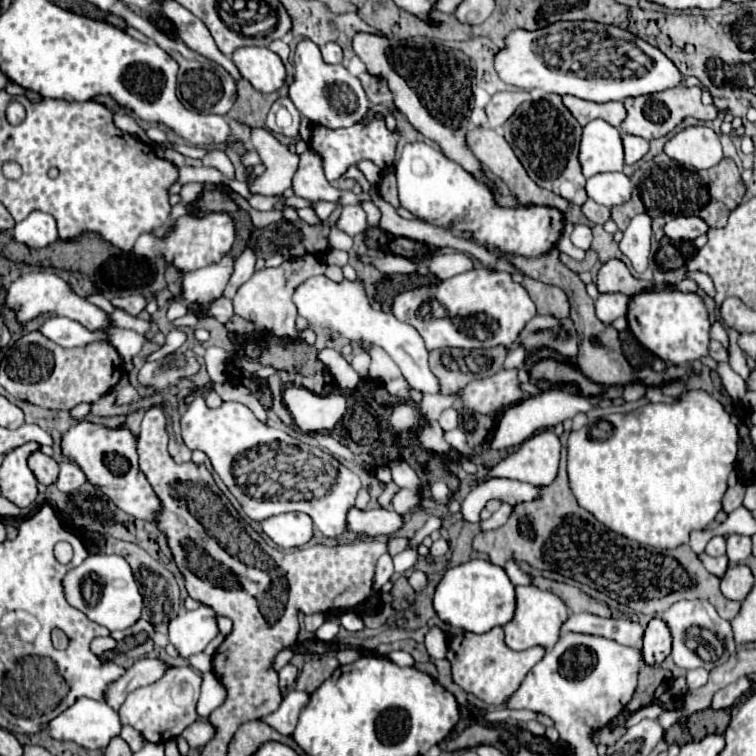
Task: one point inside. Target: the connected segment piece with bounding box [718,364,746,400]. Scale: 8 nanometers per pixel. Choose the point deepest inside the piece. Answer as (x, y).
(735, 386)

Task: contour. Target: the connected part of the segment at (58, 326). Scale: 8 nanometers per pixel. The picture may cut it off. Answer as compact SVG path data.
M52 314L44 320L44 324L40 326L40 334L64 348L84 346L92 340L106 340L104 332L88 332L82 324L70 318L58 318L58 314Z

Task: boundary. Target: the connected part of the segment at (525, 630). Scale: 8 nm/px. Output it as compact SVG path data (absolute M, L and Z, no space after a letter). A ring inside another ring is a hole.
M534 584L530 586L516 586L516 612L514 618L504 626L506 644L512 650L526 650L530 646L544 646L552 648L560 638L560 626L568 618L570 610L566 604L552 592L542 592Z

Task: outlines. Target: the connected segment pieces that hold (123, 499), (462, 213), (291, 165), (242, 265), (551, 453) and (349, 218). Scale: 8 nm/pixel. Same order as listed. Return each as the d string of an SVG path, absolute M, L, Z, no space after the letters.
M78 420L66 432L62 432L62 454L64 458L76 462L90 484L102 490L120 510L134 518L156 522L160 502L152 492L146 476L138 468L138 436L128 428L110 428L106 424L94 424L88 420Z
M412 142L404 146L400 162L396 166L400 206L412 214L428 220L434 226L442 226L452 232L470 230L478 242L500 252L516 252L522 256L540 256L548 252L560 232L564 216L556 208L548 206L524 206L518 210L498 208L492 192L474 180L460 164L448 160L440 150L426 142Z
M262 128L252 130L252 146L262 156L266 172L248 186L250 192L262 196L278 196L288 190L298 170L298 154L292 154L288 146L278 142L268 130Z
M248 246L236 260L236 266L234 266L234 274L226 286L226 296L232 298L238 290L240 284L244 284L256 270L256 252L252 246Z
M544 430L526 440L518 452L492 466L488 478L474 478L472 486L488 482L490 478L510 478L536 486L548 486L558 474L558 462L560 440L552 430Z
M344 206L342 216L338 220L338 228L348 236L362 234L366 230L366 213L362 206Z

